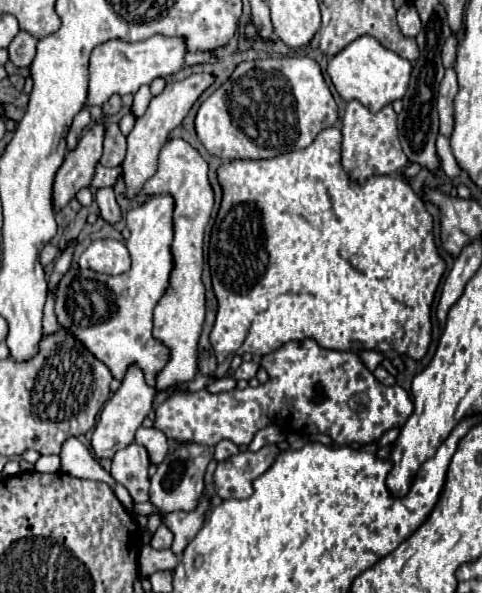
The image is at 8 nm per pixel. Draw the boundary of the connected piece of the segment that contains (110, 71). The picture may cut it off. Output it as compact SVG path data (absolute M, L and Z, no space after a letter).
M153 35L139 43L125 43L119 39L105 41L91 51L89 57L89 93L87 105L103 105L113 93L137 93L141 85L149 85L155 77L167 77L181 71L185 57L185 41L181 37Z

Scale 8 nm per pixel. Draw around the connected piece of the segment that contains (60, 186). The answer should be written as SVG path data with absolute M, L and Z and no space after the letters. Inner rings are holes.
M103 123L93 125L87 129L79 143L77 149L69 151L65 155L63 165L59 167L53 183L53 209L55 213L61 211L79 189L89 187L95 175L95 167L101 159L103 151Z

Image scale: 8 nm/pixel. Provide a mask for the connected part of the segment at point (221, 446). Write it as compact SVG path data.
M223 439L223 441L219 441L219 443L215 445L215 459L217 459L217 461L223 461L223 459L231 457L231 455L237 453L237 451L239 451L239 449L237 449L237 445L235 445L233 441Z

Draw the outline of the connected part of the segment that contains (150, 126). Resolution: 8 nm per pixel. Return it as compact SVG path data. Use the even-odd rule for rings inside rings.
M199 73L199 75L189 75L187 79L181 79L181 81L173 81L169 83L163 93L155 95L145 111L143 117L137 119L133 131L127 135L127 157L125 161L121 163L123 167L123 181L125 181L125 187L127 187L127 197L133 199L139 191L141 191L141 185L153 177L153 173L157 171L157 157L159 157L159 151L161 147L165 145L169 133L181 125L181 121L187 117L191 105L199 99L199 95L211 87L215 81L215 75L211 73Z

